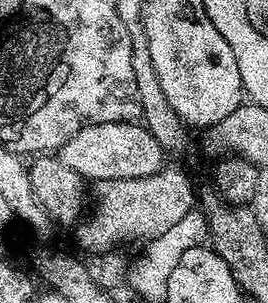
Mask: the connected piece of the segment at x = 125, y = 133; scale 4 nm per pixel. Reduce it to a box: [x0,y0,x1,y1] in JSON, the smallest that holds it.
[60,121,164,183]

